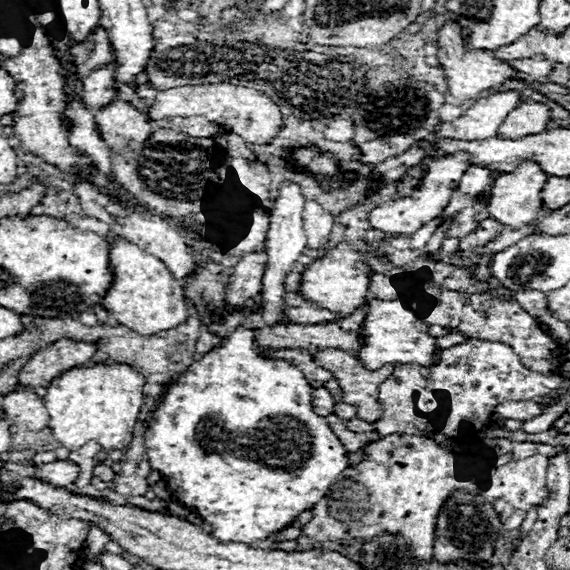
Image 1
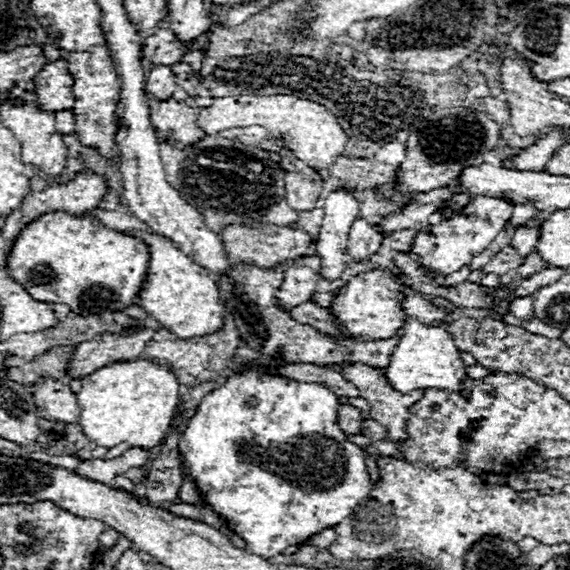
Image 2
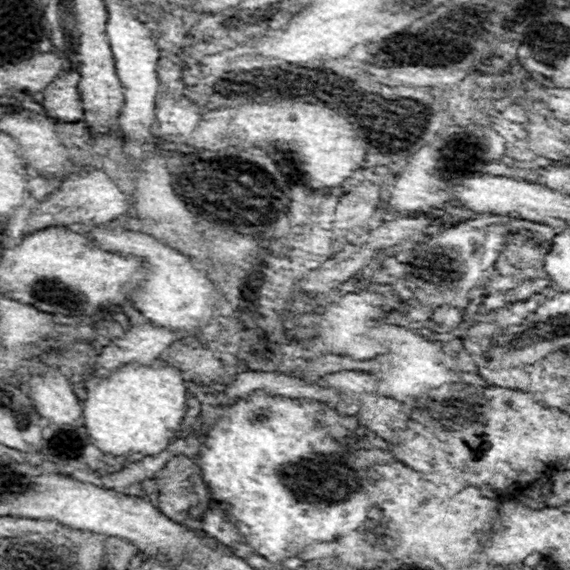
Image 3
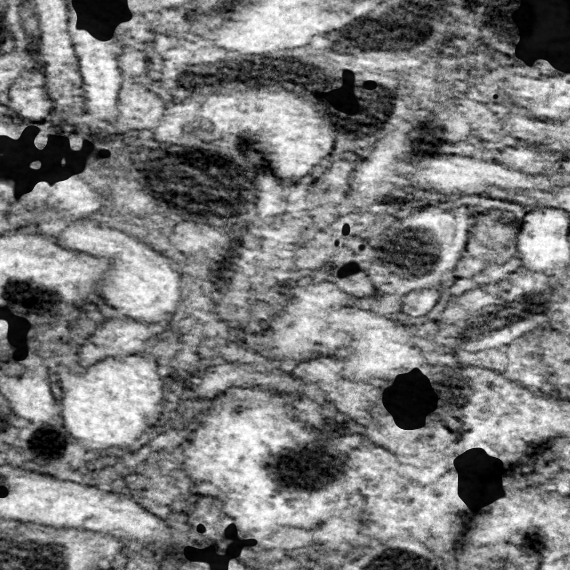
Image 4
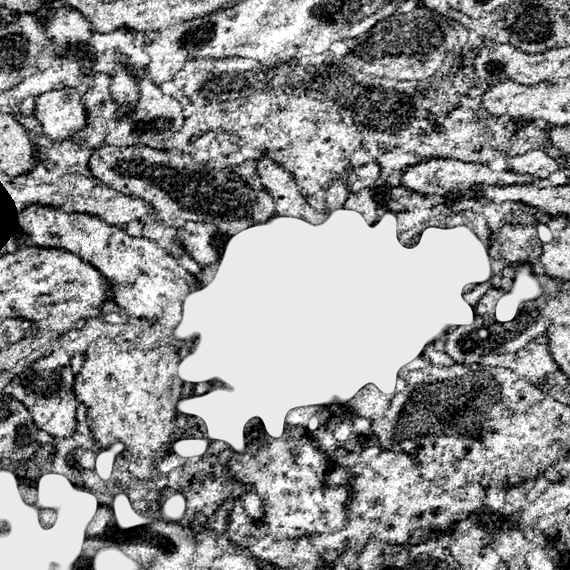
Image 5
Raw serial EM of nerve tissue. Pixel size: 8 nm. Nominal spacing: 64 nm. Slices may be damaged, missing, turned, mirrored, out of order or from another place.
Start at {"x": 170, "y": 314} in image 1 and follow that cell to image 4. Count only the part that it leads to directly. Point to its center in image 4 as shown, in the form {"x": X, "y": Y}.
{"x": 142, "y": 283}

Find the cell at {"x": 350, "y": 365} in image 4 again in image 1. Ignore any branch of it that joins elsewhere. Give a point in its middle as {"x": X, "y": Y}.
{"x": 395, "y": 336}

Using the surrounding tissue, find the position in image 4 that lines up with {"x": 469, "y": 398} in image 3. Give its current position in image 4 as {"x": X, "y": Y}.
{"x": 447, "y": 380}

